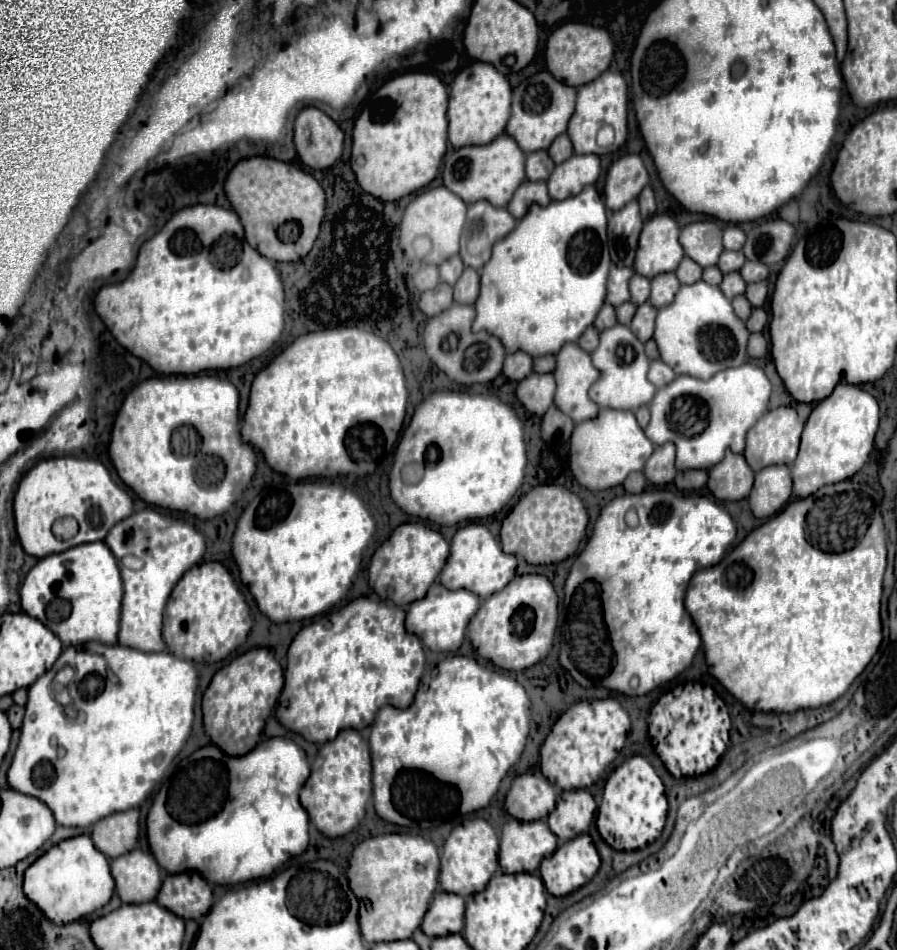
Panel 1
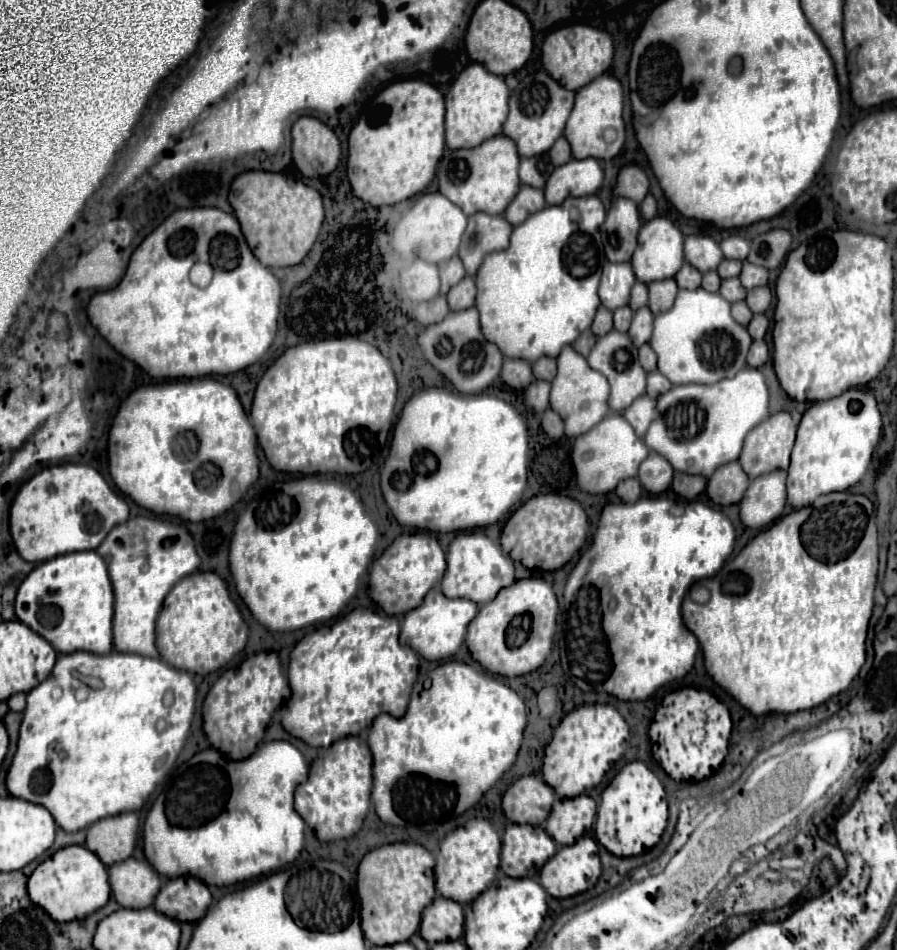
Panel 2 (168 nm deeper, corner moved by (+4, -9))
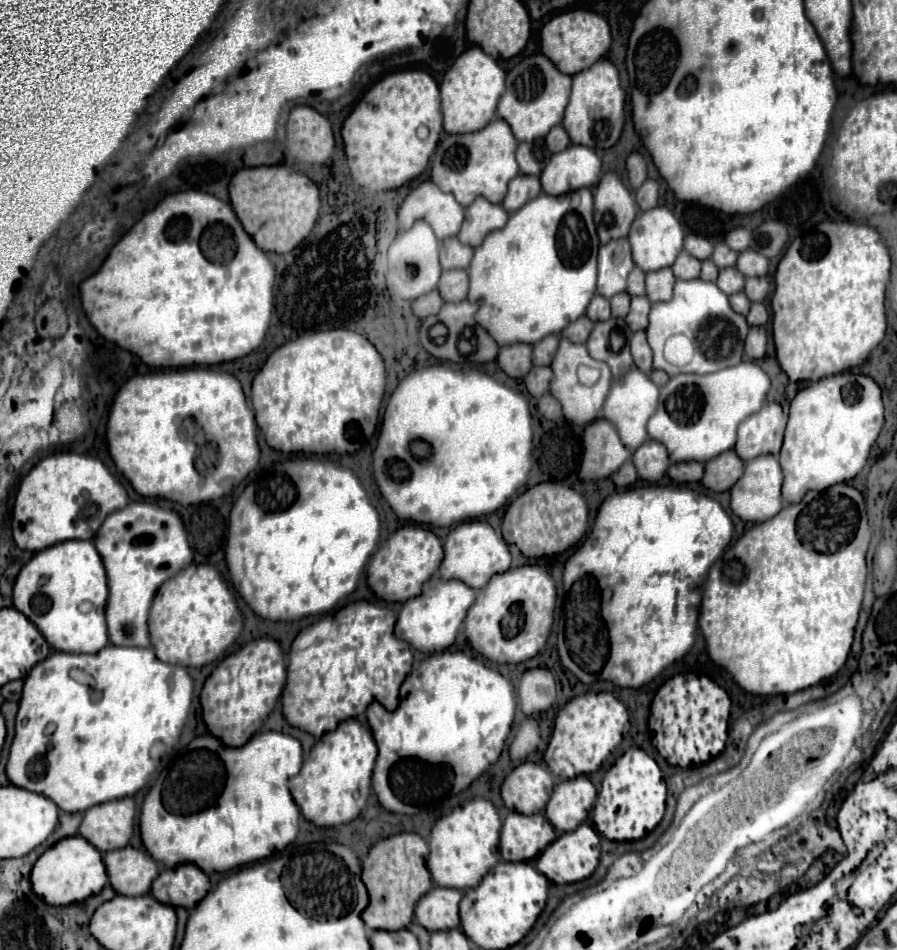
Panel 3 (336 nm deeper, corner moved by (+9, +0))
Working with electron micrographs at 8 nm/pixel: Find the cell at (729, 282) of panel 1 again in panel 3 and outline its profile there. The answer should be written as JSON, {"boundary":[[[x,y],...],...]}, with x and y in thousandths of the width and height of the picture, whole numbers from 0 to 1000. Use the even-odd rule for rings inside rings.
{"boundary":[[[821,281],[803,283],[803,289],[800,289],[798,300],[800,300],[809,311],[818,311],[818,308],[823,308],[823,306],[829,304],[829,289],[827,289]]]}

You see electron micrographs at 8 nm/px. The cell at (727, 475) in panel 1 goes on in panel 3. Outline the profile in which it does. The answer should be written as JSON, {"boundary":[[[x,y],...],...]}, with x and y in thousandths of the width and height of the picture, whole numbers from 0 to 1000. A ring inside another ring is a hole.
{"boundary":[[[807,475],[787,487],[787,498],[783,502],[783,508],[787,515],[805,519],[812,517],[827,502],[827,496],[829,496],[829,485],[825,485],[825,481],[818,475]]]}

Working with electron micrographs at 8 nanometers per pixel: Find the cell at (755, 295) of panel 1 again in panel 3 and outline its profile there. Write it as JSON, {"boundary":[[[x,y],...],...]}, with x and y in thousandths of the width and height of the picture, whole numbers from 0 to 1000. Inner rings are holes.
{"boundary":[[[841,292],[841,294],[832,294],[832,302],[829,308],[834,311],[836,317],[852,317],[854,311],[858,306],[858,298],[854,292]]]}

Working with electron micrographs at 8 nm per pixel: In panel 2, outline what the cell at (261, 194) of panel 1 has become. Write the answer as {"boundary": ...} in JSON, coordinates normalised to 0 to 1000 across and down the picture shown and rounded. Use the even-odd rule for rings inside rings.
{"boundary":[[[278,179],[266,183],[258,192],[255,215],[262,221],[278,261],[300,282],[333,278],[344,267],[360,236],[358,204],[318,181]]]}

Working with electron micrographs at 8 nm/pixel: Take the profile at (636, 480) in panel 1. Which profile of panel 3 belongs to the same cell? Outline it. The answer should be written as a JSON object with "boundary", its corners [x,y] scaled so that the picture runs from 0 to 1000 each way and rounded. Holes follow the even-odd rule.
{"boundary":[[[700,483],[685,500],[682,500],[682,506],[689,511],[689,513],[700,513],[700,511],[705,511],[705,508],[709,508],[709,494],[707,494],[707,489],[705,489],[705,485]]]}

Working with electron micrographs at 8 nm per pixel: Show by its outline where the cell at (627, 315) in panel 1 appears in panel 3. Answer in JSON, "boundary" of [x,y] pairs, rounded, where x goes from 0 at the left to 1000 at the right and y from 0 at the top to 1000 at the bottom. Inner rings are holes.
{"boundary":[[[698,306],[689,308],[687,313],[680,315],[680,321],[682,321],[682,334],[698,334],[702,325],[702,311]]]}

